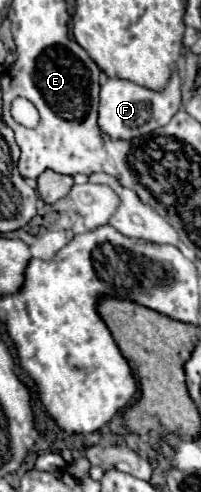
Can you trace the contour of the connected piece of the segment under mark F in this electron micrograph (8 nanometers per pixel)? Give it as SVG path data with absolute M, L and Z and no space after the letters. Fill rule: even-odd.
M174 72L164 92L152 92L130 80L110 78L100 88L100 108L98 108L98 128L112 140L132 140L144 136L160 126L166 126L172 116L180 110L180 80Z

